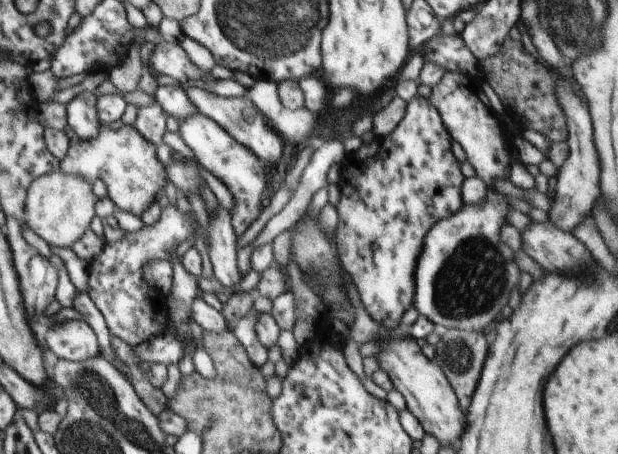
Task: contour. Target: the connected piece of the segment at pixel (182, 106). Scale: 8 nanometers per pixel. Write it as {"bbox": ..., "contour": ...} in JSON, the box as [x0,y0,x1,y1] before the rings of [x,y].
{"bbox":[153,86,199,121],"contour":[[[159,86],[153,96],[167,116],[173,116],[177,121],[184,121],[190,116],[199,113],[195,103],[190,101],[185,86]]]}

